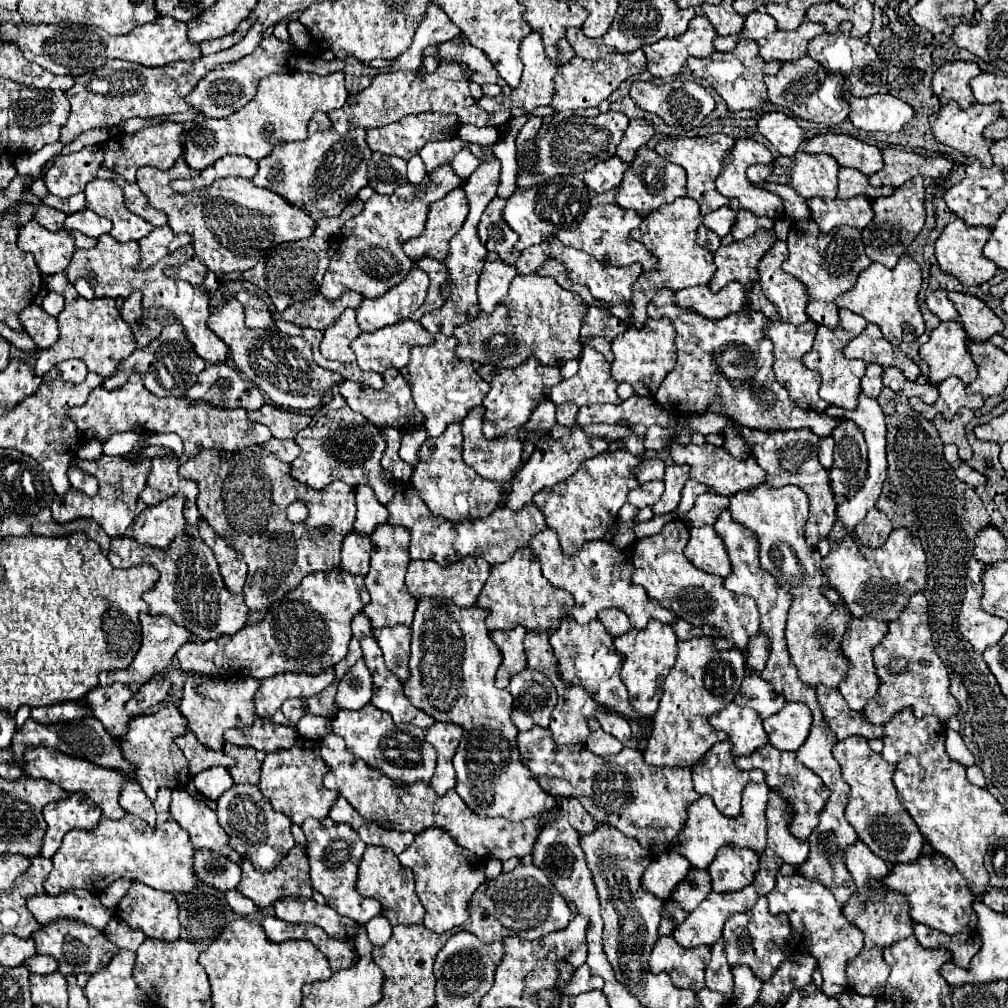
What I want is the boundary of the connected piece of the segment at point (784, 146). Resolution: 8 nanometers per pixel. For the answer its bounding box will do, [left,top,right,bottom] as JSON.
[757,111,803,155]

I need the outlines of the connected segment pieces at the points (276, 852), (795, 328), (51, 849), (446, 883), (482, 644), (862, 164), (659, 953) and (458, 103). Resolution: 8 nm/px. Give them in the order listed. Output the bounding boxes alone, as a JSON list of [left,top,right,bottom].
[[217,785,295,871],[765,321,831,411],[39,795,101,859],[399,829,485,933],[403,597,557,821],[805,133,883,175],[649,937,711,991],[327,61,511,133]]

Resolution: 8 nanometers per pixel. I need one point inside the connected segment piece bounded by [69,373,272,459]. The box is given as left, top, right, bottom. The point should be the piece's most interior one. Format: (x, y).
(202, 425)

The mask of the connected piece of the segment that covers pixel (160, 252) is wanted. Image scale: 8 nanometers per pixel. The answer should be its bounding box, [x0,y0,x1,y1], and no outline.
[137,225,193,271]

